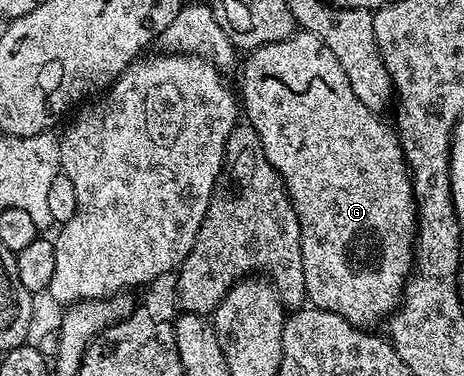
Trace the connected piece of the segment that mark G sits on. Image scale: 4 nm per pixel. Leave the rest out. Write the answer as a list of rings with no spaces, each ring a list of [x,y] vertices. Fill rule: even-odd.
[[[303,30],[292,33],[290,38],[282,42],[270,42],[261,48],[253,48],[243,57],[240,72],[239,95],[242,97],[242,112],[246,115],[247,123],[258,134],[262,150],[274,166],[274,170],[282,178],[284,189],[292,199],[296,217],[300,223],[300,249],[302,250],[302,270],[306,274],[307,303],[314,308],[321,308],[327,312],[338,314],[346,318],[355,328],[365,330],[375,329],[375,324],[383,325],[396,311],[400,297],[404,295],[404,286],[414,267],[414,245],[416,243],[416,196],[412,193],[412,177],[408,164],[404,161],[404,151],[400,145],[400,138],[391,127],[388,128],[380,121],[381,117],[371,108],[362,106],[358,98],[354,98],[354,90],[350,90],[350,78],[346,78],[346,70],[342,70],[338,58],[334,58],[330,46],[322,42],[314,34]]]

